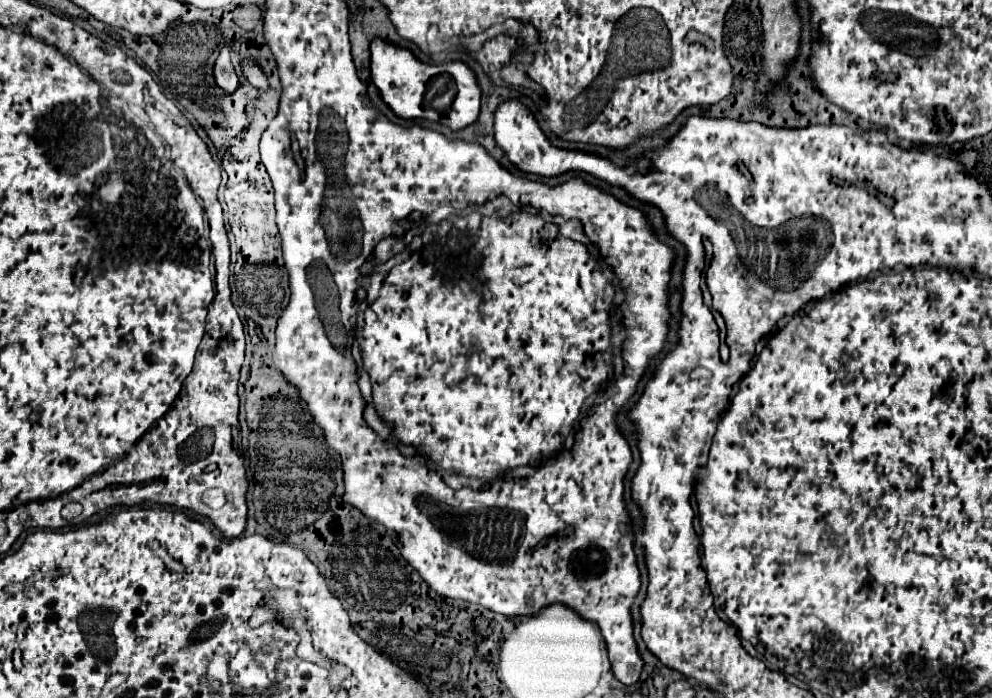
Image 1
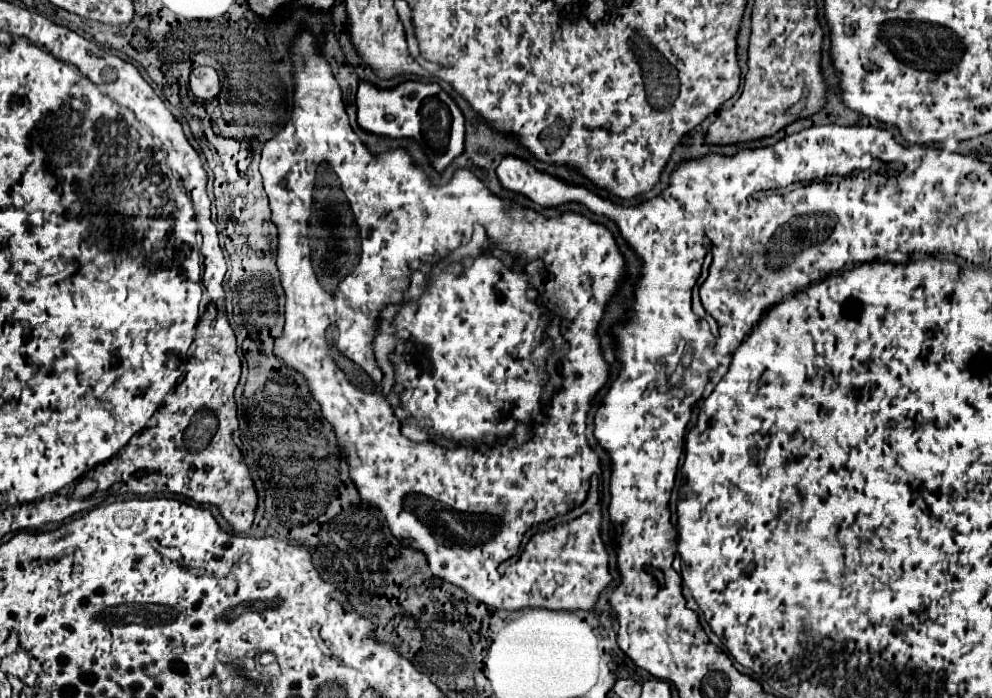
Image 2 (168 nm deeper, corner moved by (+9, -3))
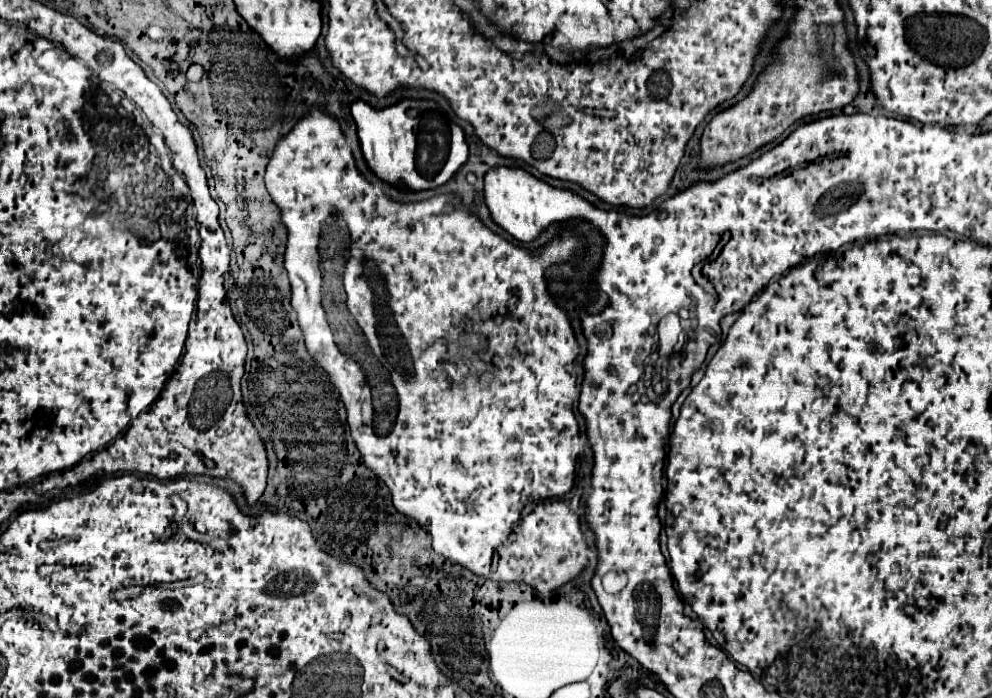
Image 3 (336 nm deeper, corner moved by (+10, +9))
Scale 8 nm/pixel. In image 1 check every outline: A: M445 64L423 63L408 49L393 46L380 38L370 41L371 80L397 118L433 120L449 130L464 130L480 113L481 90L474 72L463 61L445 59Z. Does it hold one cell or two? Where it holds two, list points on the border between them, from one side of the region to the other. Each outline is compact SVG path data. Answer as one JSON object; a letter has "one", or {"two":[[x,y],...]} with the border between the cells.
{"A":"one"}

